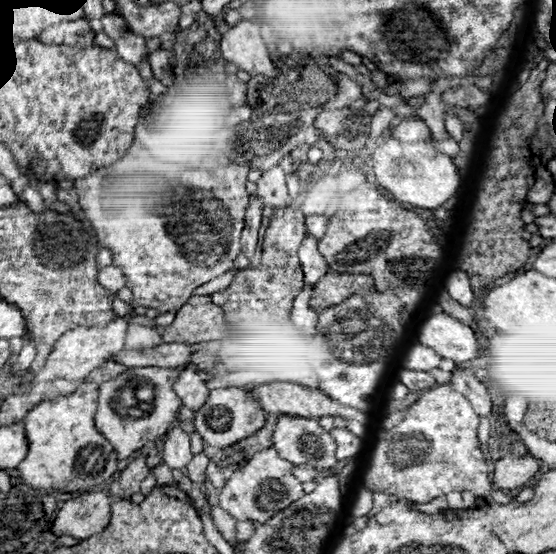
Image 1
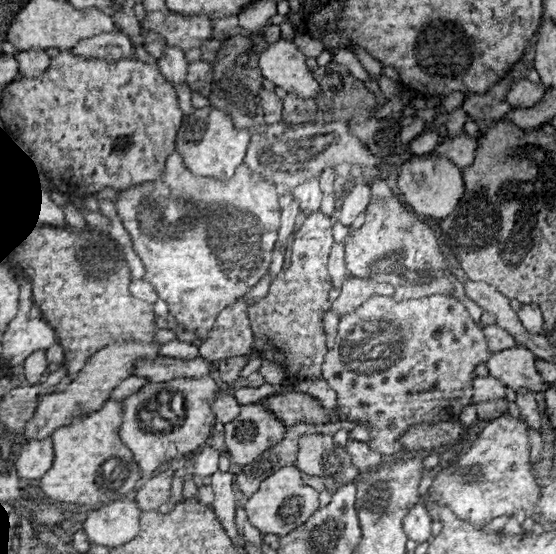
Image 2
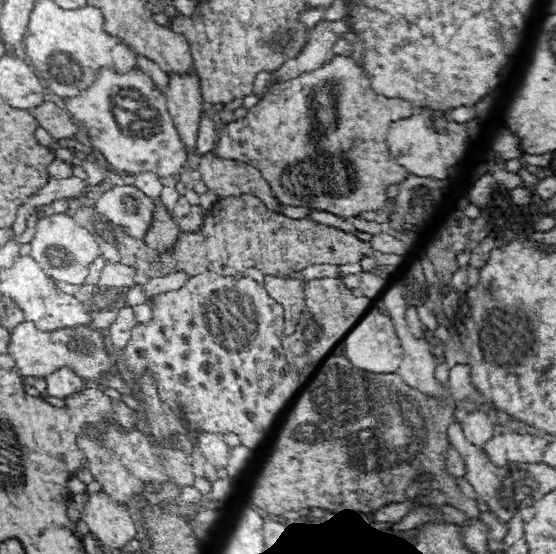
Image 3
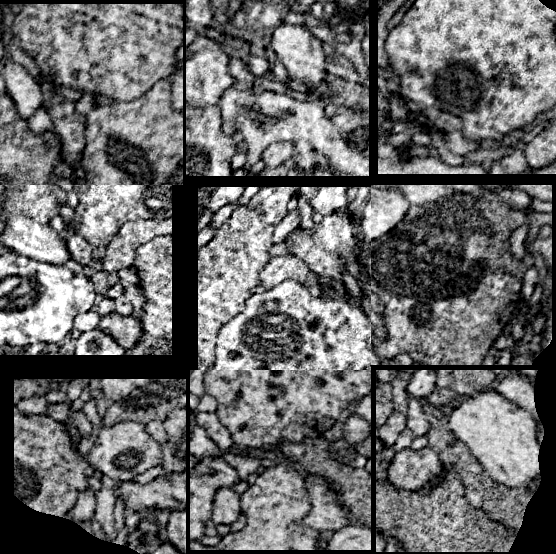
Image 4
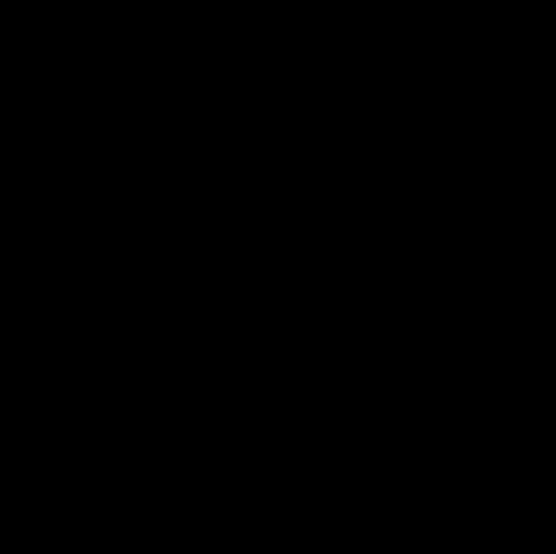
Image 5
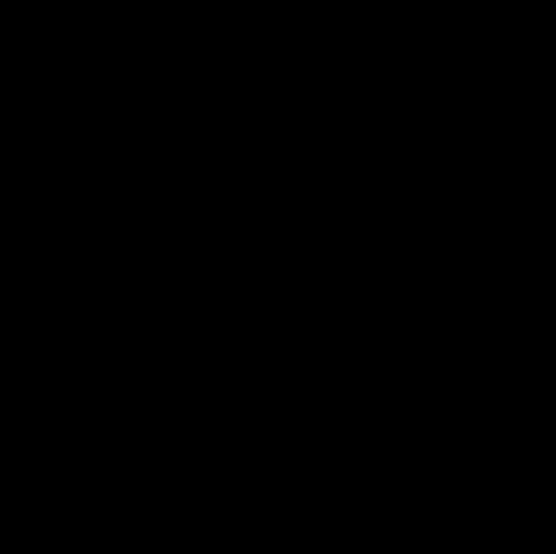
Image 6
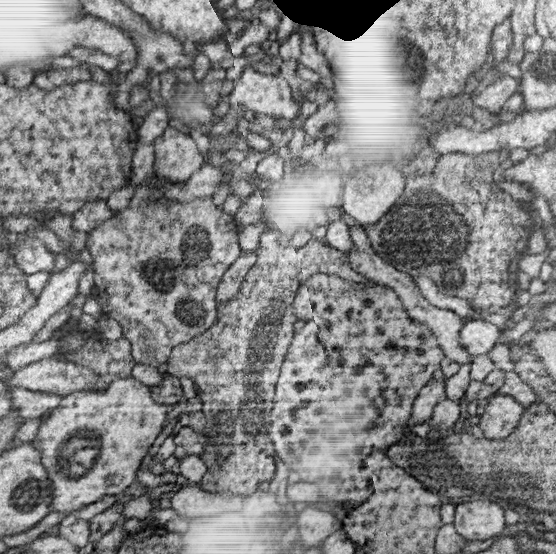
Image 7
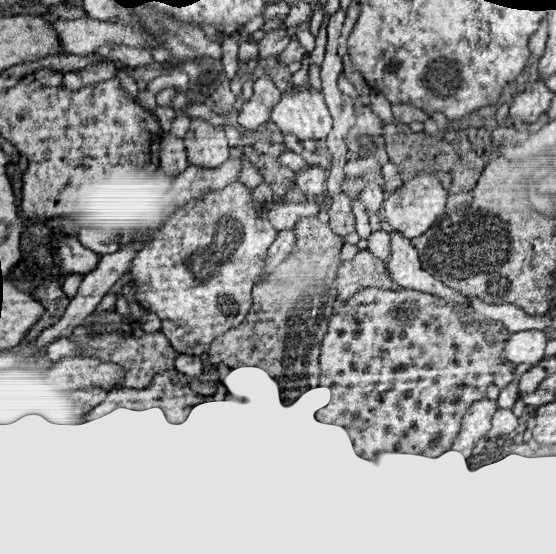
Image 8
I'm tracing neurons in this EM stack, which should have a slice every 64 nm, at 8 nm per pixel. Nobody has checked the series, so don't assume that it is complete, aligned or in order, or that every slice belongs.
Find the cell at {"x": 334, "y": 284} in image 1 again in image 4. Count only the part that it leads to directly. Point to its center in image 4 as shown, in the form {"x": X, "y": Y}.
{"x": 284, "y": 267}

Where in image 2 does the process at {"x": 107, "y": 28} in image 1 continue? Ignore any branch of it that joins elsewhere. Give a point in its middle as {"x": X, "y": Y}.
{"x": 155, "y": 45}

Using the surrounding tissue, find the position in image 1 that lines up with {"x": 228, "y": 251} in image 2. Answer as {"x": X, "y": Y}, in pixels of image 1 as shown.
{"x": 196, "y": 238}

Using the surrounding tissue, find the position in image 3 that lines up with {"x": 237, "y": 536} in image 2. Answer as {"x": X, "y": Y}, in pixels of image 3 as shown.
{"x": 25, "y": 208}

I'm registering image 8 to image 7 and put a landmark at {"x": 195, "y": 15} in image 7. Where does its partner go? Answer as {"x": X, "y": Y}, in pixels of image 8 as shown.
{"x": 217, "y": 5}

